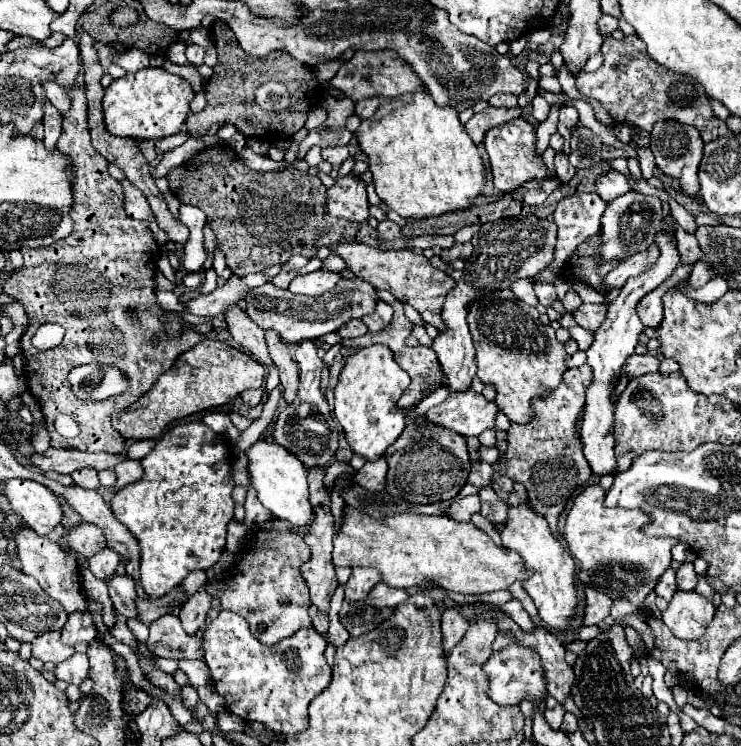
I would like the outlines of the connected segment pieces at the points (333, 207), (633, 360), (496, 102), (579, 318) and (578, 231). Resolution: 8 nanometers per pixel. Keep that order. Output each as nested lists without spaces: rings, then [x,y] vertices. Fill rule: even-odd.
[[[354,174],[338,178],[336,184],[326,190],[326,208],[332,216],[352,222],[366,222],[370,216],[366,184],[362,180],[356,180]]]
[[[632,354],[622,368],[622,376],[626,376],[630,380],[630,378],[638,378],[638,376],[644,376],[650,372],[658,372],[658,364],[660,364],[660,360],[654,356]]]
[[[496,94],[494,98],[488,100],[490,106],[506,106],[506,108],[514,108],[518,106],[516,104],[516,96],[510,96],[510,94]]]
[[[582,304],[572,318],[586,330],[598,330],[598,326],[602,324],[602,318],[606,314],[606,306],[604,304]]]
[[[584,192],[584,194],[574,194],[568,198],[562,198],[556,204],[554,210],[554,222],[558,226],[558,240],[556,240],[556,248],[554,248],[554,258],[552,262],[546,266],[546,270],[540,270],[532,280],[534,282],[542,282],[542,284],[552,284],[554,278],[562,272],[562,268],[566,266],[566,262],[570,260],[570,256],[578,250],[578,246],[582,242],[586,242],[588,238],[592,238],[598,230],[600,230],[600,214],[606,210],[608,202],[604,202],[596,192]]]

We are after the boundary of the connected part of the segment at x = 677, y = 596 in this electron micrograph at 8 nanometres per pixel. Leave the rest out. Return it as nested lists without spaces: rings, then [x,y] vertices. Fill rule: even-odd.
[[[676,590],[668,610],[662,612],[662,622],[680,640],[698,640],[706,626],[712,622],[716,608],[698,592]]]

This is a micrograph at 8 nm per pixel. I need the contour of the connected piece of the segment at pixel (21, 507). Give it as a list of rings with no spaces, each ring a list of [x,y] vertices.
[[[12,478],[4,482],[2,494],[26,526],[40,536],[46,536],[62,520],[58,498],[38,482]]]

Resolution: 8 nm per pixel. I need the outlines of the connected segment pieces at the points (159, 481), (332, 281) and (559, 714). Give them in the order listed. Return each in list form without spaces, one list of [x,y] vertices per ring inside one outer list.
[[[186,422],[186,424],[176,424],[172,428],[168,428],[168,432],[156,442],[156,446],[140,460],[142,468],[144,468],[144,476],[142,480],[134,482],[132,486],[126,486],[122,488],[120,492],[114,494],[110,506],[112,506],[112,512],[116,516],[118,522],[122,522],[132,534],[134,538],[138,540],[138,548],[140,548],[140,582],[142,582],[142,588],[144,592],[150,596],[150,598],[162,598],[164,594],[168,594],[170,590],[174,590],[176,586],[180,586],[180,582],[192,572],[192,570],[206,570],[210,568],[212,564],[216,564],[216,560],[220,558],[222,550],[224,550],[224,542],[226,542],[226,526],[228,522],[232,520],[232,512],[234,512],[234,502],[232,502],[232,488],[234,488],[234,482],[232,482],[232,476],[230,476],[230,462],[232,462],[232,448],[226,446],[226,438],[224,438],[224,448],[222,448],[222,436],[212,432],[210,428],[206,428],[202,422]]]
[[[316,270],[312,274],[304,274],[304,276],[296,276],[288,290],[296,292],[296,294],[306,294],[306,296],[320,296],[324,292],[330,292],[336,288],[340,280],[338,272],[328,272],[328,270]]]
[[[558,703],[553,709],[546,709],[544,717],[548,724],[550,724],[551,728],[559,730],[563,722],[564,714],[565,710],[563,706]]]

